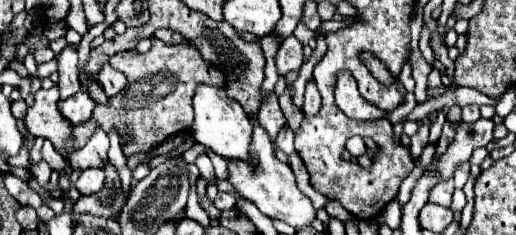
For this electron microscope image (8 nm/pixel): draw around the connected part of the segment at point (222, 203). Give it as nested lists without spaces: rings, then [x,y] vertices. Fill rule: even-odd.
[[[219,192],[217,198],[215,198],[215,208],[217,210],[231,210],[237,202],[237,196],[235,194],[229,194],[229,192]]]

